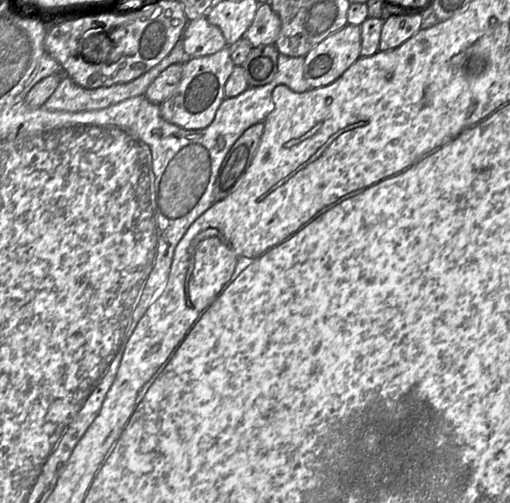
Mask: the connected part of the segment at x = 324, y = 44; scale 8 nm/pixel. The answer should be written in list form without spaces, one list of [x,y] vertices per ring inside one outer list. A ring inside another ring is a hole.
[[[347,24],[332,33],[305,55],[304,76],[311,88],[337,80],[359,57],[361,29]]]

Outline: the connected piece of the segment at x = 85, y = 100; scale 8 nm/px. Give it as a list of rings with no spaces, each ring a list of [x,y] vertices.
[[[181,37],[176,42],[175,46],[170,51],[170,53],[164,59],[162,59],[158,64],[156,64],[146,73],[142,74],[138,78],[127,83],[119,83],[108,87],[99,87],[95,89],[86,89],[75,84],[67,75],[63,75],[58,87],[53,92],[53,94],[47,99],[47,101],[43,104],[43,107],[50,111],[68,111],[68,112],[91,111],[91,110],[99,110],[107,108],[111,105],[117,104],[126,99],[136,97],[139,95],[144,95],[149,85],[168,66],[174,63],[184,64],[188,59],[189,57],[186,55],[184,51],[183,39]]]

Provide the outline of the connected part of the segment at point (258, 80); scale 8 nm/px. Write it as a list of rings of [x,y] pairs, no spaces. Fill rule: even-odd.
[[[275,45],[253,47],[241,65],[244,69],[248,86],[256,87],[270,83],[277,73],[279,52]]]

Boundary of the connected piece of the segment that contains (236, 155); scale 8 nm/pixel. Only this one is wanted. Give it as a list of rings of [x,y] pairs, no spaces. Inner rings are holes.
[[[263,122],[246,129],[226,155],[214,184],[214,202],[225,198],[241,183],[263,134]]]

